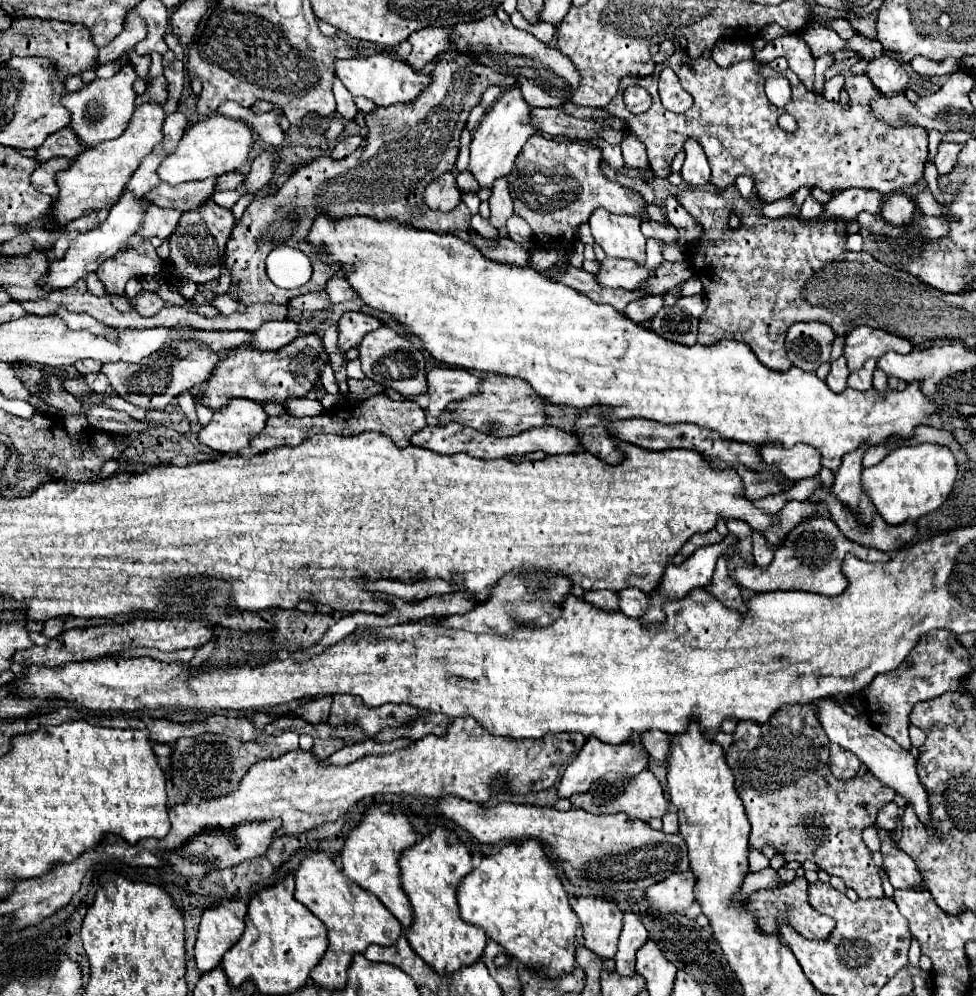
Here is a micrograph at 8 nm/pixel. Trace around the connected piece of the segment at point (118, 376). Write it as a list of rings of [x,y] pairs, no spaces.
[[[190,338],[168,342],[164,350],[158,350],[156,354],[150,354],[144,358],[144,362],[138,362],[136,366],[128,362],[112,362],[112,364],[102,364],[102,372],[108,376],[114,392],[118,392],[124,400],[146,408],[166,408],[180,392],[190,390],[196,384],[206,382],[216,364],[220,360],[220,354],[212,352],[210,346],[200,346],[200,342],[192,342]]]

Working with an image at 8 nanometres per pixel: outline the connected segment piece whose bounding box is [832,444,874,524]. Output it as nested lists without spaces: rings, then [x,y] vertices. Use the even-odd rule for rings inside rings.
[[[862,444],[860,448],[856,448],[854,452],[846,454],[842,458],[842,464],[836,472],[836,482],[832,486],[832,492],[838,496],[840,502],[844,502],[846,506],[850,506],[852,510],[856,510],[860,514],[860,520],[864,524],[868,524],[872,520],[872,502],[868,498],[868,492],[864,490],[860,476],[862,476],[862,456],[868,450],[868,444]]]

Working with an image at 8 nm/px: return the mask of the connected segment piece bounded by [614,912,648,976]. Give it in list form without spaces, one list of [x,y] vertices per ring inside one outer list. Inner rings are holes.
[[[626,912],[624,914],[624,928],[622,928],[622,934],[620,934],[618,952],[614,956],[616,972],[620,976],[636,974],[636,970],[634,970],[636,952],[644,946],[646,940],[648,940],[648,932],[642,926],[642,922],[638,920],[638,916],[634,912]]]

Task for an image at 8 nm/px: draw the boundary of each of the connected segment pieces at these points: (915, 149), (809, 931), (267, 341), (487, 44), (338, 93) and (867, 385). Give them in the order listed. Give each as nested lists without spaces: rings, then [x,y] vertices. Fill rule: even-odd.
[[[682,52],[664,62],[670,66],[686,92],[694,96],[694,106],[686,114],[668,112],[658,98],[658,74],[662,64],[648,78],[624,78],[620,86],[638,84],[652,96],[652,106],[644,114],[632,114],[622,102],[622,88],[616,98],[606,106],[618,118],[628,122],[644,144],[648,160],[656,176],[667,178],[672,160],[682,150],[686,138],[696,138],[710,162],[710,184],[724,192],[728,186],[736,186],[736,176],[750,176],[754,180],[756,194],[762,202],[776,202],[792,196],[798,186],[822,188],[824,192],[840,192],[846,188],[872,188],[882,194],[900,192],[918,182],[924,174],[924,162],[928,156],[928,134],[922,126],[894,128],[876,118],[870,102],[880,98],[880,90],[872,86],[866,74],[848,76],[846,90],[852,94],[848,104],[828,102],[822,94],[806,90],[800,78],[792,70],[774,72],[768,64],[746,60],[728,68],[718,66],[712,58],[698,58],[682,62]],[[768,76],[784,76],[792,86],[792,102],[784,108],[776,108],[764,94],[764,82]],[[782,112],[792,114],[798,120],[798,130],[788,134],[778,128],[778,116]]]
[[[796,878],[794,882],[786,884],[786,886],[780,886],[776,890],[760,890],[760,892],[754,892],[750,898],[748,898],[748,910],[750,912],[756,912],[756,918],[758,918],[758,924],[760,928],[766,932],[766,934],[778,934],[778,926],[776,926],[776,916],[778,912],[786,912],[792,928],[796,932],[800,932],[802,936],[806,938],[826,938],[832,928],[834,928],[834,920],[828,918],[828,916],[822,916],[818,914],[806,900],[806,888],[808,888],[808,882],[806,878]]]
[[[290,320],[282,322],[264,322],[260,330],[252,332],[252,348],[262,350],[262,352],[274,352],[290,344],[298,336],[298,326]]]
[[[486,16],[476,22],[454,26],[450,48],[470,50],[480,64],[486,64],[496,72],[500,70],[510,76],[514,74],[522,88],[524,100],[534,108],[564,106],[580,84],[580,72],[576,70],[576,66],[572,66],[566,54],[562,54],[558,48],[546,46],[530,32],[516,30],[512,24],[502,24],[496,16]]]
[[[338,76],[334,78],[332,88],[334,88],[334,98],[336,98],[336,112],[338,112],[340,116],[344,116],[344,118],[354,118],[356,112],[358,112],[358,108],[356,108],[356,104],[352,102],[352,94],[344,88],[344,84],[340,82]]]
[[[870,358],[868,362],[864,362],[864,366],[856,372],[850,374],[848,378],[848,386],[854,388],[854,390],[860,390],[860,392],[866,392],[872,388],[872,372],[876,368],[876,360]]]

